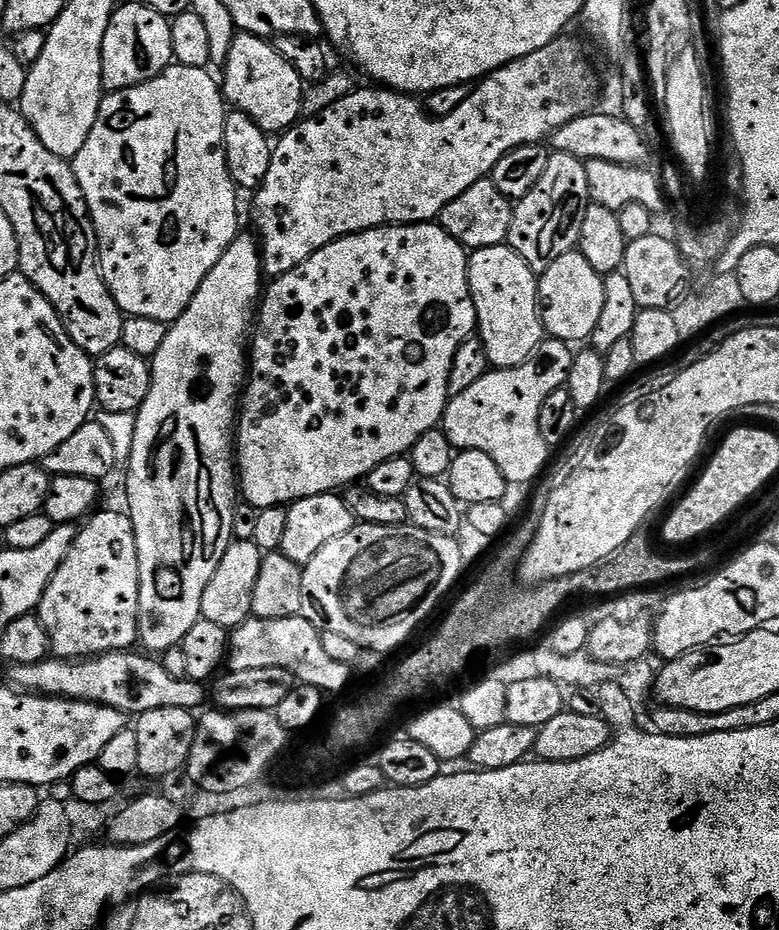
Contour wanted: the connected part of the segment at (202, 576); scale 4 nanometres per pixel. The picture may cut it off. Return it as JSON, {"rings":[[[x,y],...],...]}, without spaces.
{"rings":[[[241,234],[230,242],[226,254],[218,258],[214,270],[202,278],[202,286],[198,286],[198,294],[186,306],[186,310],[177,320],[172,321],[166,342],[158,349],[158,354],[151,357],[152,381],[150,394],[146,394],[146,402],[136,412],[136,429],[132,439],[130,458],[126,465],[128,471],[128,508],[126,514],[132,519],[136,545],[138,546],[138,562],[140,563],[140,634],[139,643],[145,644],[147,651],[152,654],[163,654],[166,650],[180,647],[186,638],[190,626],[201,620],[202,594],[206,586],[210,586],[210,578],[214,578],[214,570],[218,570],[218,562],[222,562],[222,554],[226,554],[232,535],[232,488],[234,484],[234,429],[238,424],[238,405],[242,400],[242,389],[246,384],[246,373],[250,368],[250,333],[254,328],[254,317],[258,312],[258,301],[262,296],[262,249],[255,235]]]}

